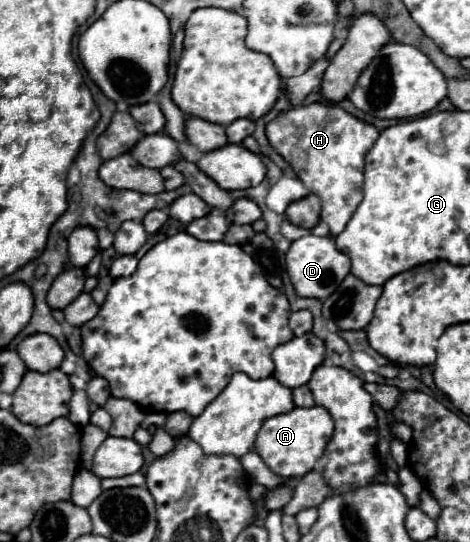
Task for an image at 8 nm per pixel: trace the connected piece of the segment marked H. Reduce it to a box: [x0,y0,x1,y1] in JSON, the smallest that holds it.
[267,103,379,237]

